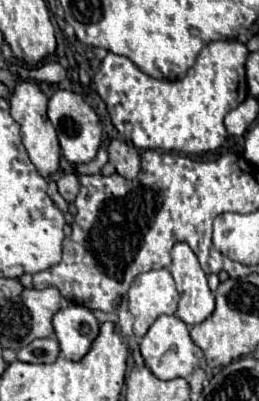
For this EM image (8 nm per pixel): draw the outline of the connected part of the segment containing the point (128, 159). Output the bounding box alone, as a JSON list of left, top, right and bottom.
[108,139,140,179]

